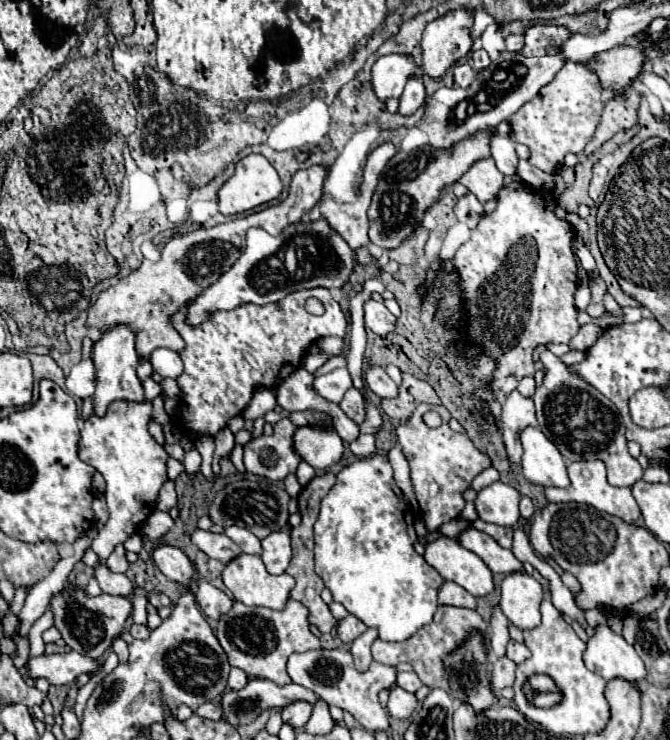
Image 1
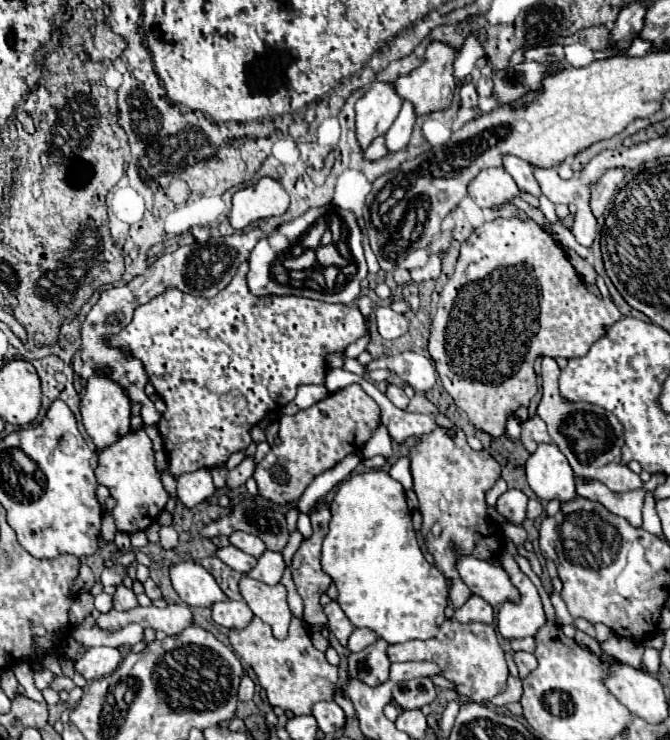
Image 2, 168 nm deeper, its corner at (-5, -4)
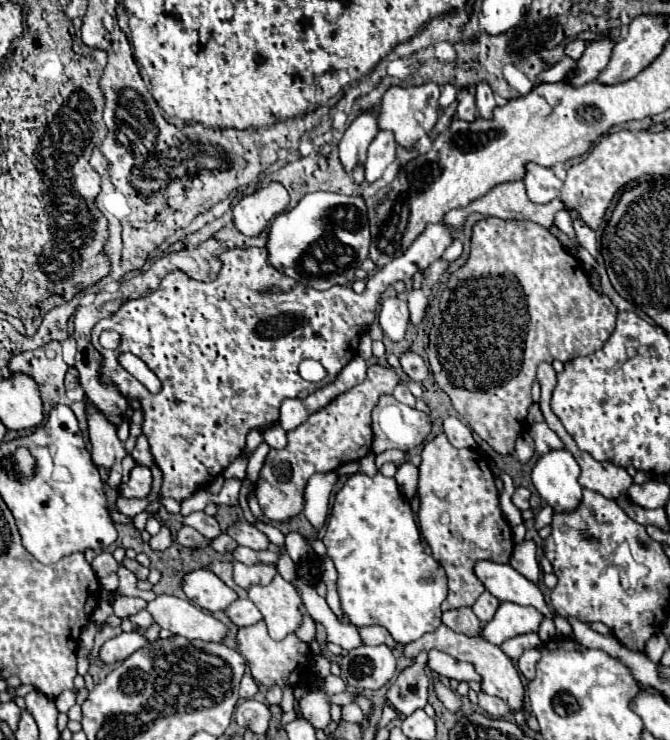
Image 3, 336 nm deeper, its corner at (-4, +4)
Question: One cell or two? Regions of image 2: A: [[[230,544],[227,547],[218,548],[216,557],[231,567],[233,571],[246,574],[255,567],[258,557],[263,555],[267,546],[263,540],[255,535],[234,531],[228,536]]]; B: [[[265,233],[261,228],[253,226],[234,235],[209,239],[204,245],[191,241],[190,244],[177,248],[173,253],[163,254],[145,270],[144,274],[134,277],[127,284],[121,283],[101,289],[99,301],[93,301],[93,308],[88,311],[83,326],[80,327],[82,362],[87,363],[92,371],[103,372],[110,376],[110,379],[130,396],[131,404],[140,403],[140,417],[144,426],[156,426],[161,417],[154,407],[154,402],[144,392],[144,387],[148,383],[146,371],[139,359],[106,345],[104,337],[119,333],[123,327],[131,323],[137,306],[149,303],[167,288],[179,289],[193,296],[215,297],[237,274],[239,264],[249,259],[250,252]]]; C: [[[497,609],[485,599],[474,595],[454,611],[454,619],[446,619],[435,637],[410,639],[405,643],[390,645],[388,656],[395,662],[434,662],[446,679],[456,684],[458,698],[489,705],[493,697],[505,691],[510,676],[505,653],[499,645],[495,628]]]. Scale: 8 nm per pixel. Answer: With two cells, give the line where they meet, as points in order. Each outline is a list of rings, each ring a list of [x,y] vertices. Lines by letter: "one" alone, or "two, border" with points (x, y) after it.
A: two, border (229, 544), (233, 544), (257, 558)
B: one
C: two, border (454, 619), (456, 618), (463, 623), (475, 621), (494, 625)

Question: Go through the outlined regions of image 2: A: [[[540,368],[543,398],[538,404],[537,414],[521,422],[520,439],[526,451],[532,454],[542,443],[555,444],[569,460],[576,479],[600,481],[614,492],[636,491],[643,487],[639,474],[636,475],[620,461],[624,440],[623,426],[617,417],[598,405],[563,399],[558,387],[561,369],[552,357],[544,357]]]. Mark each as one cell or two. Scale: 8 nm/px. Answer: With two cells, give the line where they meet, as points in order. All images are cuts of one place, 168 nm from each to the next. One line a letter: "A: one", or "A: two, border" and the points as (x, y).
A: two, border (535, 414), (544, 422), (552, 443)

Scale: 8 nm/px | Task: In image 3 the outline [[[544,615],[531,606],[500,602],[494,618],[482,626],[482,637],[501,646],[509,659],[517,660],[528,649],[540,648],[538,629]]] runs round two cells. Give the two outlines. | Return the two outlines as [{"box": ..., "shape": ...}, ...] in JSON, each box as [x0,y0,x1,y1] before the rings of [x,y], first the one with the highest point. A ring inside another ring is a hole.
[{"box":[482,602,544,646],"shape":[[[500,602],[494,618],[483,624],[482,637],[494,645],[502,646],[502,643],[511,637],[538,632],[544,618],[534,607]]]},{"box":[501,632,541,660],"shape":[[[537,632],[524,633],[517,637],[511,637],[502,643],[501,649],[508,655],[509,659],[517,660],[522,653],[528,649],[540,648],[541,641]]]}]

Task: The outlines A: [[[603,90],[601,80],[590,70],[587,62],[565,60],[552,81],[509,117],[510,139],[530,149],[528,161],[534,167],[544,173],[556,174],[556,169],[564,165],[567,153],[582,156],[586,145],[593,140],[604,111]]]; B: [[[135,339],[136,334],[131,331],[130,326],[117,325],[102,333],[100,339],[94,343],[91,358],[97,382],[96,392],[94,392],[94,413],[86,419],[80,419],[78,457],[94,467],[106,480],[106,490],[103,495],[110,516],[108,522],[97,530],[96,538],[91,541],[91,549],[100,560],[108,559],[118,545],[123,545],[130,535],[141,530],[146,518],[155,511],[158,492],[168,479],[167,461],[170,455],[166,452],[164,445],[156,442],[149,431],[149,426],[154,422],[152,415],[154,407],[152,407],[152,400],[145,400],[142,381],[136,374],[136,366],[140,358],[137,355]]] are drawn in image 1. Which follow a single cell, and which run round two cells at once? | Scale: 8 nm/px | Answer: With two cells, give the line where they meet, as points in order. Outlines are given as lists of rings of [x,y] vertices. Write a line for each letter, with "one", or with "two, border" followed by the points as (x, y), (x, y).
A: one
B: two, border (144, 400), (117, 399), (107, 406), (103, 414), (93, 413)

